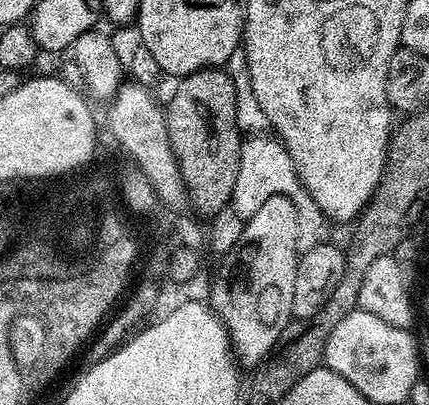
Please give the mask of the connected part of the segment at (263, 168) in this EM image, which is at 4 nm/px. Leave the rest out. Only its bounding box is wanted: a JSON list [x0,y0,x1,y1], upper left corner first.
[231,134,327,249]

